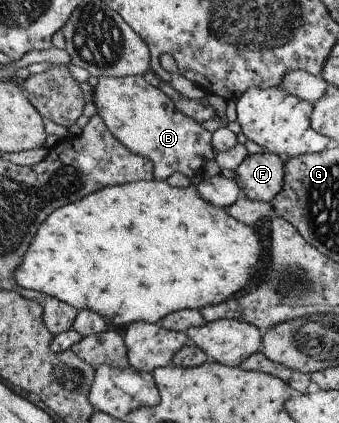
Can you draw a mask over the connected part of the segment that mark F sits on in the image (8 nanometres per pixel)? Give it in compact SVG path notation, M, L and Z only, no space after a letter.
M269 150L261 154L249 154L237 167L239 183L244 189L241 189L241 195L270 202L283 187L285 164L279 155Z

